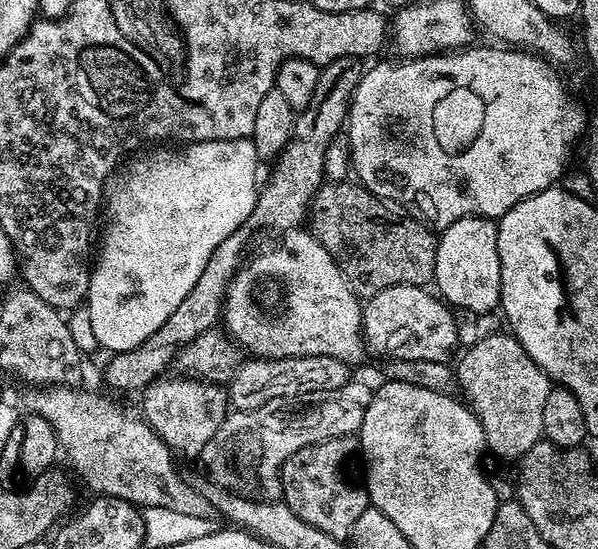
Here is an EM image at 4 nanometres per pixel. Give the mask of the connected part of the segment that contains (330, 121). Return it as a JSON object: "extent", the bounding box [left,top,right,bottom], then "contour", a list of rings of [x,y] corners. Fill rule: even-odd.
{"extent":[105,56,363,393],"contour":[[[344,56],[321,68],[315,94],[308,106],[296,113],[293,137],[276,163],[277,169],[274,170],[273,177],[266,184],[264,181],[260,185],[251,214],[241,223],[239,230],[235,230],[230,236],[223,238],[219,246],[215,246],[215,254],[211,254],[207,266],[203,266],[199,282],[195,282],[195,286],[191,286],[191,294],[187,294],[187,298],[183,298],[183,302],[175,306],[175,314],[171,314],[171,318],[167,318],[167,322],[163,322],[163,326],[159,326],[159,330],[155,330],[155,334],[147,338],[147,342],[108,357],[105,380],[111,387],[118,388],[121,392],[140,393],[154,380],[164,377],[165,367],[168,364],[170,367],[176,361],[183,346],[195,342],[199,334],[210,331],[216,325],[213,323],[222,319],[229,284],[242,264],[246,263],[250,255],[249,247],[264,236],[273,236],[276,232],[288,234],[306,223],[309,203],[317,189],[326,183],[327,146],[331,146],[331,142],[346,127],[349,119],[349,99],[353,97],[353,91],[357,89],[357,83],[363,75],[361,64],[362,61],[356,56]]]}

